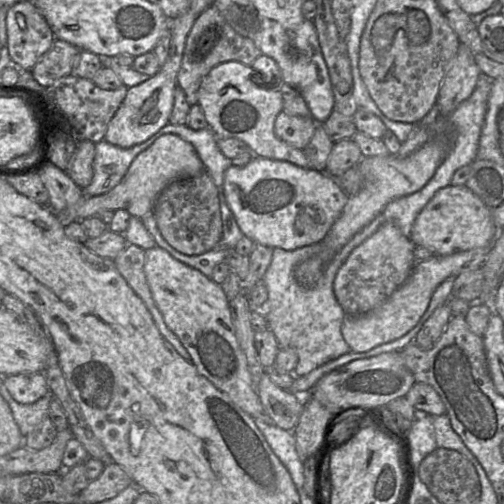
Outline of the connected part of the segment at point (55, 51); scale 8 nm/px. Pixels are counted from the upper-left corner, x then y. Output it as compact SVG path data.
M55 38L31 69L33 78L43 87L51 87L60 78L71 75L78 50L74 45Z

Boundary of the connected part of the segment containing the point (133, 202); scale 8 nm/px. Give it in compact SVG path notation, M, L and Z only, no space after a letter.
M164 134L136 156L120 183L111 191L100 196L83 196L75 204L53 213L64 226L105 210L123 209L141 219L147 213L153 213L155 201L166 186L178 179L196 176L204 170L205 166L191 143L175 134Z

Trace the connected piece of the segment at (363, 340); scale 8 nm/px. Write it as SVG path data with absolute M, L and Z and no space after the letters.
M475 248L447 256L434 255L428 260L417 262L406 282L379 307L364 315L345 316L342 335L350 350L358 353L367 352L404 336L419 322L436 288L448 278L455 278L465 271L480 269L487 259L488 252L489 248Z

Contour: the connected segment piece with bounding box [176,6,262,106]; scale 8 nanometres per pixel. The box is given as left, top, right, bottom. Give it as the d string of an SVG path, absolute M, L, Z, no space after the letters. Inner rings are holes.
M211 6L198 16L186 37L176 85L182 89L190 106L198 104L198 90L201 81L212 68L228 61L240 62L251 67L254 60L260 55L262 53L254 42L235 32L219 10Z

